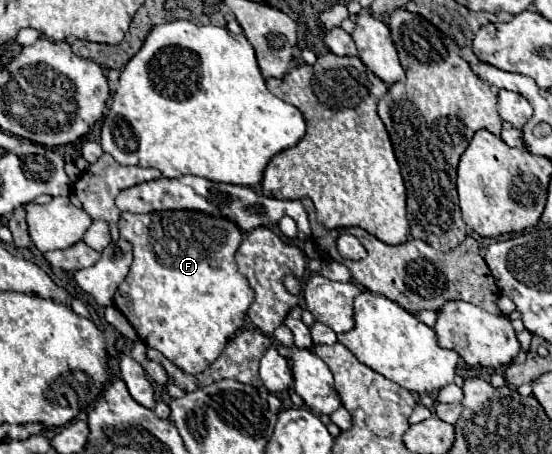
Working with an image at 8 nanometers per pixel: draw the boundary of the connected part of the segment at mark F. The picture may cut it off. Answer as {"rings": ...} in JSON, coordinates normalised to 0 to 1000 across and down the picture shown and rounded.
{"rings":[[[292,463],[270,471],[223,467],[212,498],[219,524],[241,537],[237,595],[208,652],[212,683],[226,692],[263,758],[284,767],[332,819],[361,824],[375,815],[400,784],[411,749],[440,718],[462,656],[451,617],[426,581],[426,555],[440,529],[437,502],[411,480],[361,463]]]}

